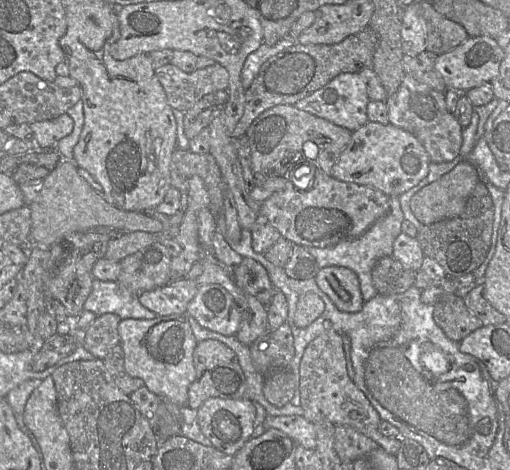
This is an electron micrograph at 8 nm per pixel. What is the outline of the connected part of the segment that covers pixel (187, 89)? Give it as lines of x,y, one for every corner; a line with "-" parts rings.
169,63
155,69
156,77
163,86
169,105
185,113
203,96
227,90
229,73
219,63
186,73

